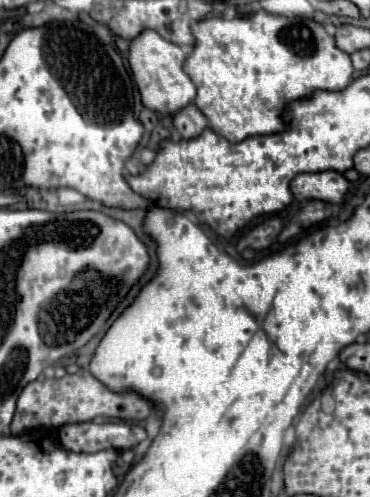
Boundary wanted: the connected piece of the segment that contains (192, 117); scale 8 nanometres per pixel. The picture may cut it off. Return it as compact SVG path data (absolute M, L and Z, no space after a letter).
M189 104L173 116L173 124L185 140L191 140L197 138L207 128L207 118L195 104Z

